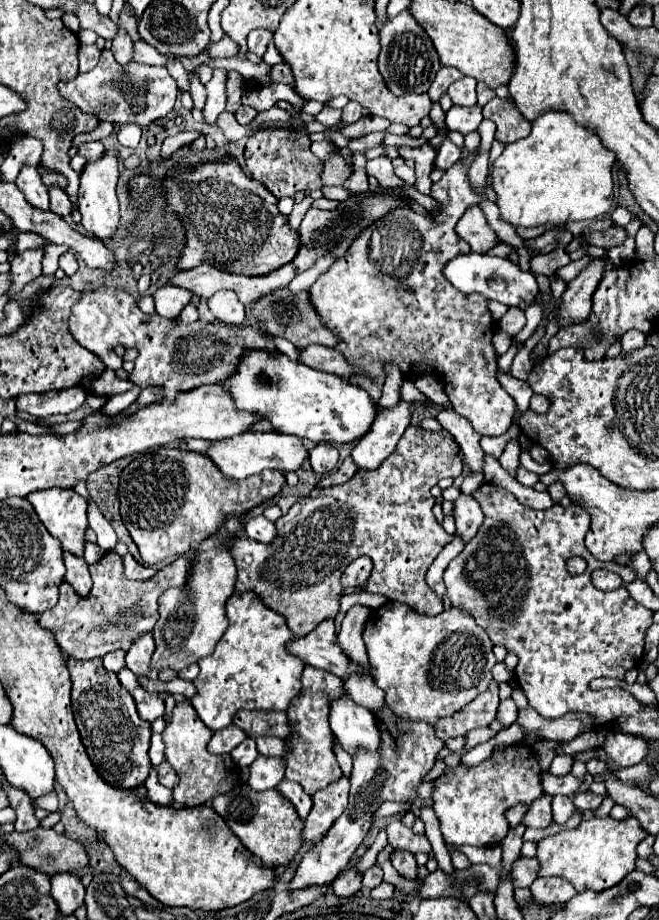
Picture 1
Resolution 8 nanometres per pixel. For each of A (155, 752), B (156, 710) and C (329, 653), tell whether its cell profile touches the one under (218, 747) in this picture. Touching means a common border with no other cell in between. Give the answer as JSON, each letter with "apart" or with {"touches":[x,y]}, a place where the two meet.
{"A":"apart","B":"apart","C":"apart"}

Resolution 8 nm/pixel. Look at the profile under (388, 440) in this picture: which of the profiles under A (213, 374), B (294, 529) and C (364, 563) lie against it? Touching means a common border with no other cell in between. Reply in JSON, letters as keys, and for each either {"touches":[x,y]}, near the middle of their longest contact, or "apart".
{"A":"apart","B":{"touches":[388,455]},"C":"apart"}

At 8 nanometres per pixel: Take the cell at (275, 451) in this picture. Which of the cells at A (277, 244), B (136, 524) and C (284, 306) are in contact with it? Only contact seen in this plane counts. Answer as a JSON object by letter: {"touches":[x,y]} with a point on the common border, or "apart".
{"A":"apart","B":{"touches":[235,478]},"C":"apart"}

